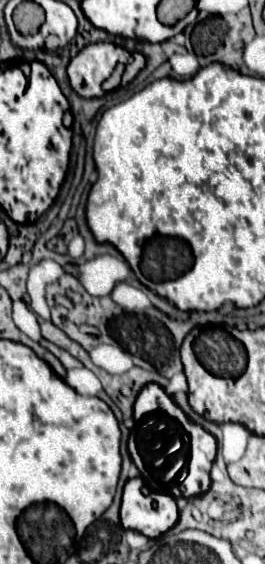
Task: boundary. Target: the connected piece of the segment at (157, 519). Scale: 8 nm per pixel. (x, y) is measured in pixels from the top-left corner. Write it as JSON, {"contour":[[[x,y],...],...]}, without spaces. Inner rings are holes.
{"contour":[[[138,476],[124,486],[120,520],[126,530],[158,538],[178,522],[178,506],[172,494],[148,490],[144,478]]]}

